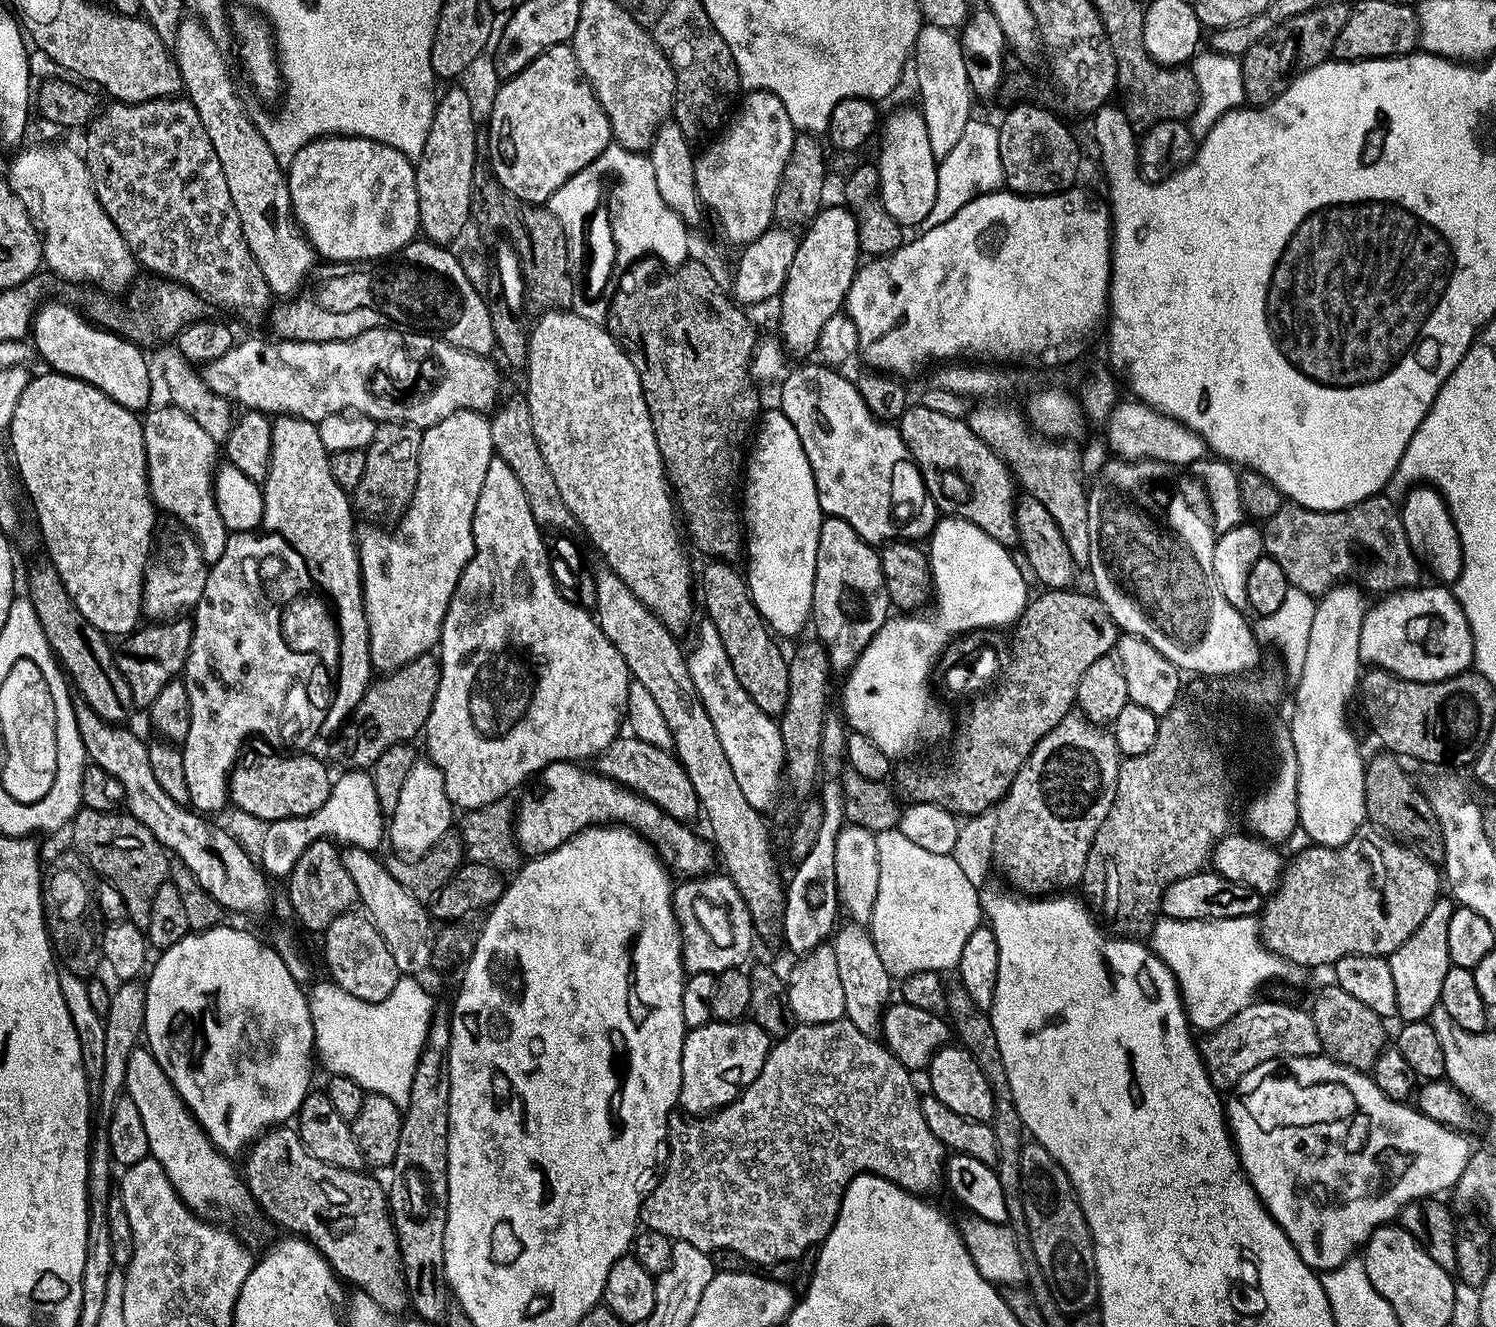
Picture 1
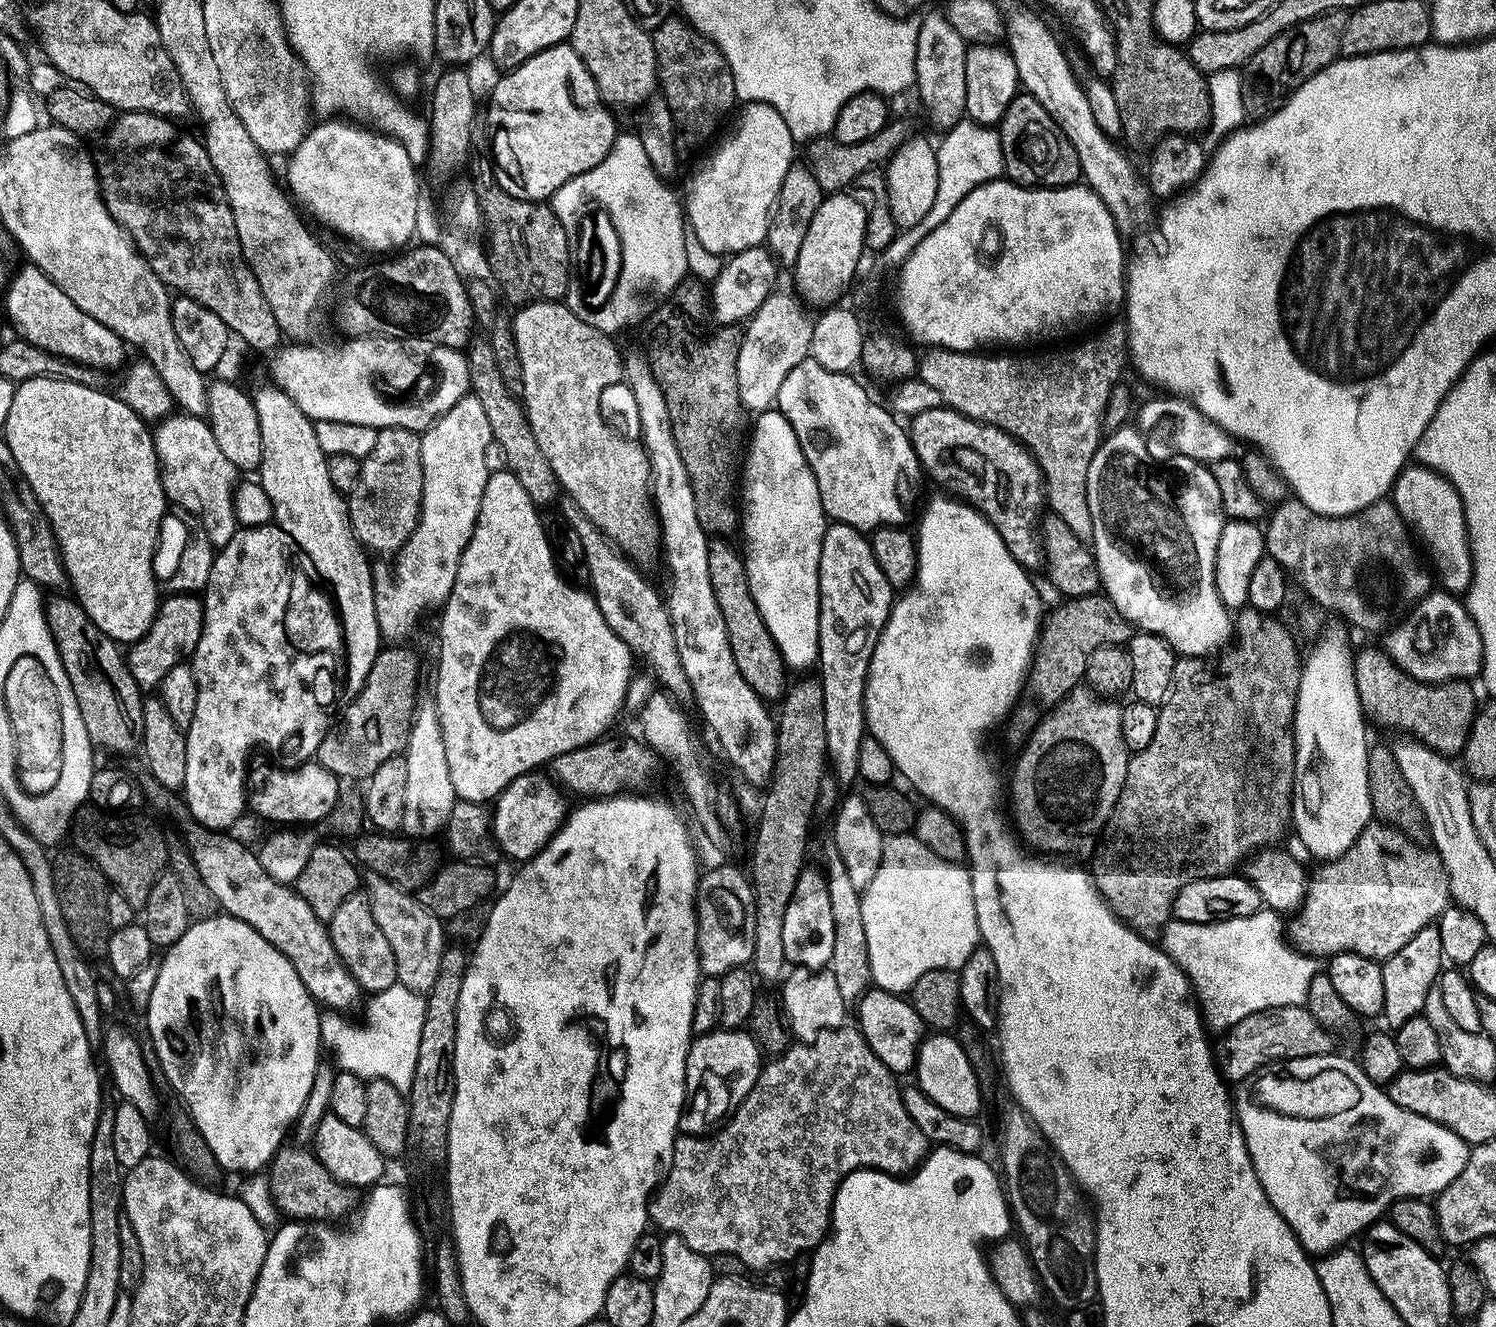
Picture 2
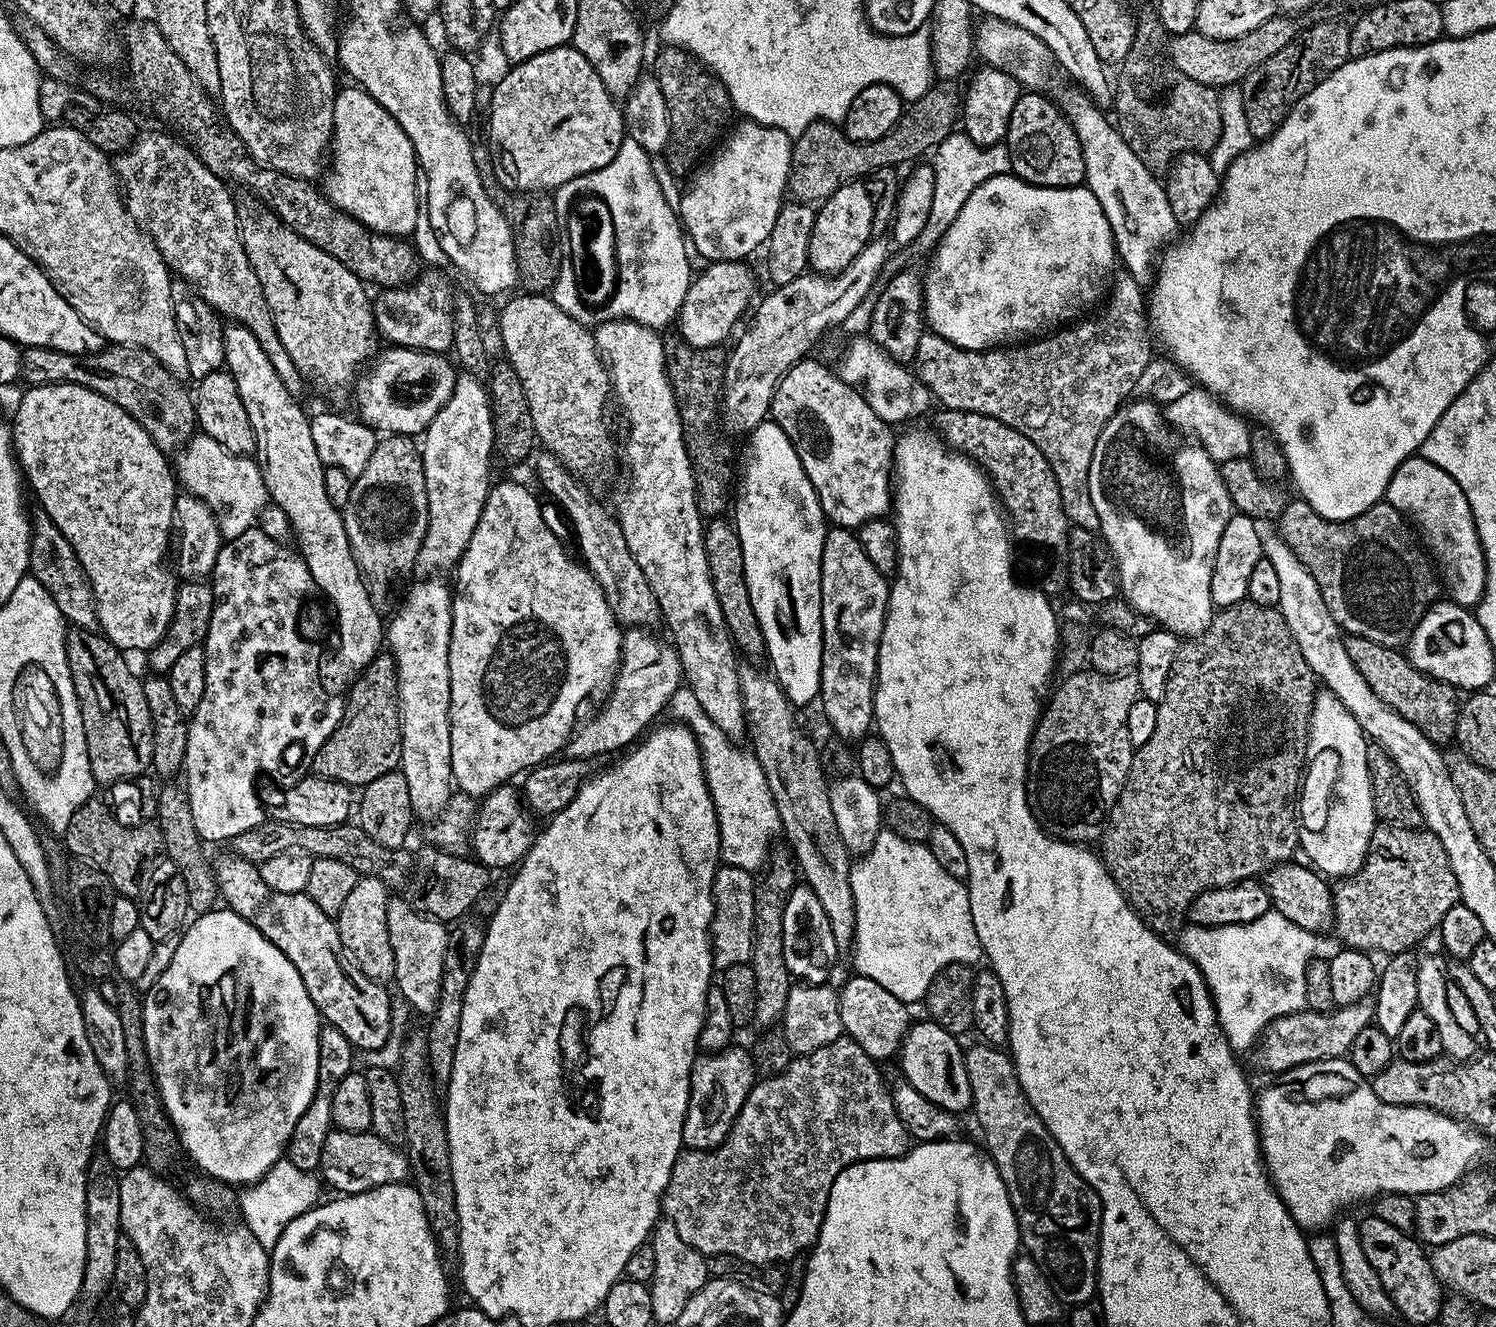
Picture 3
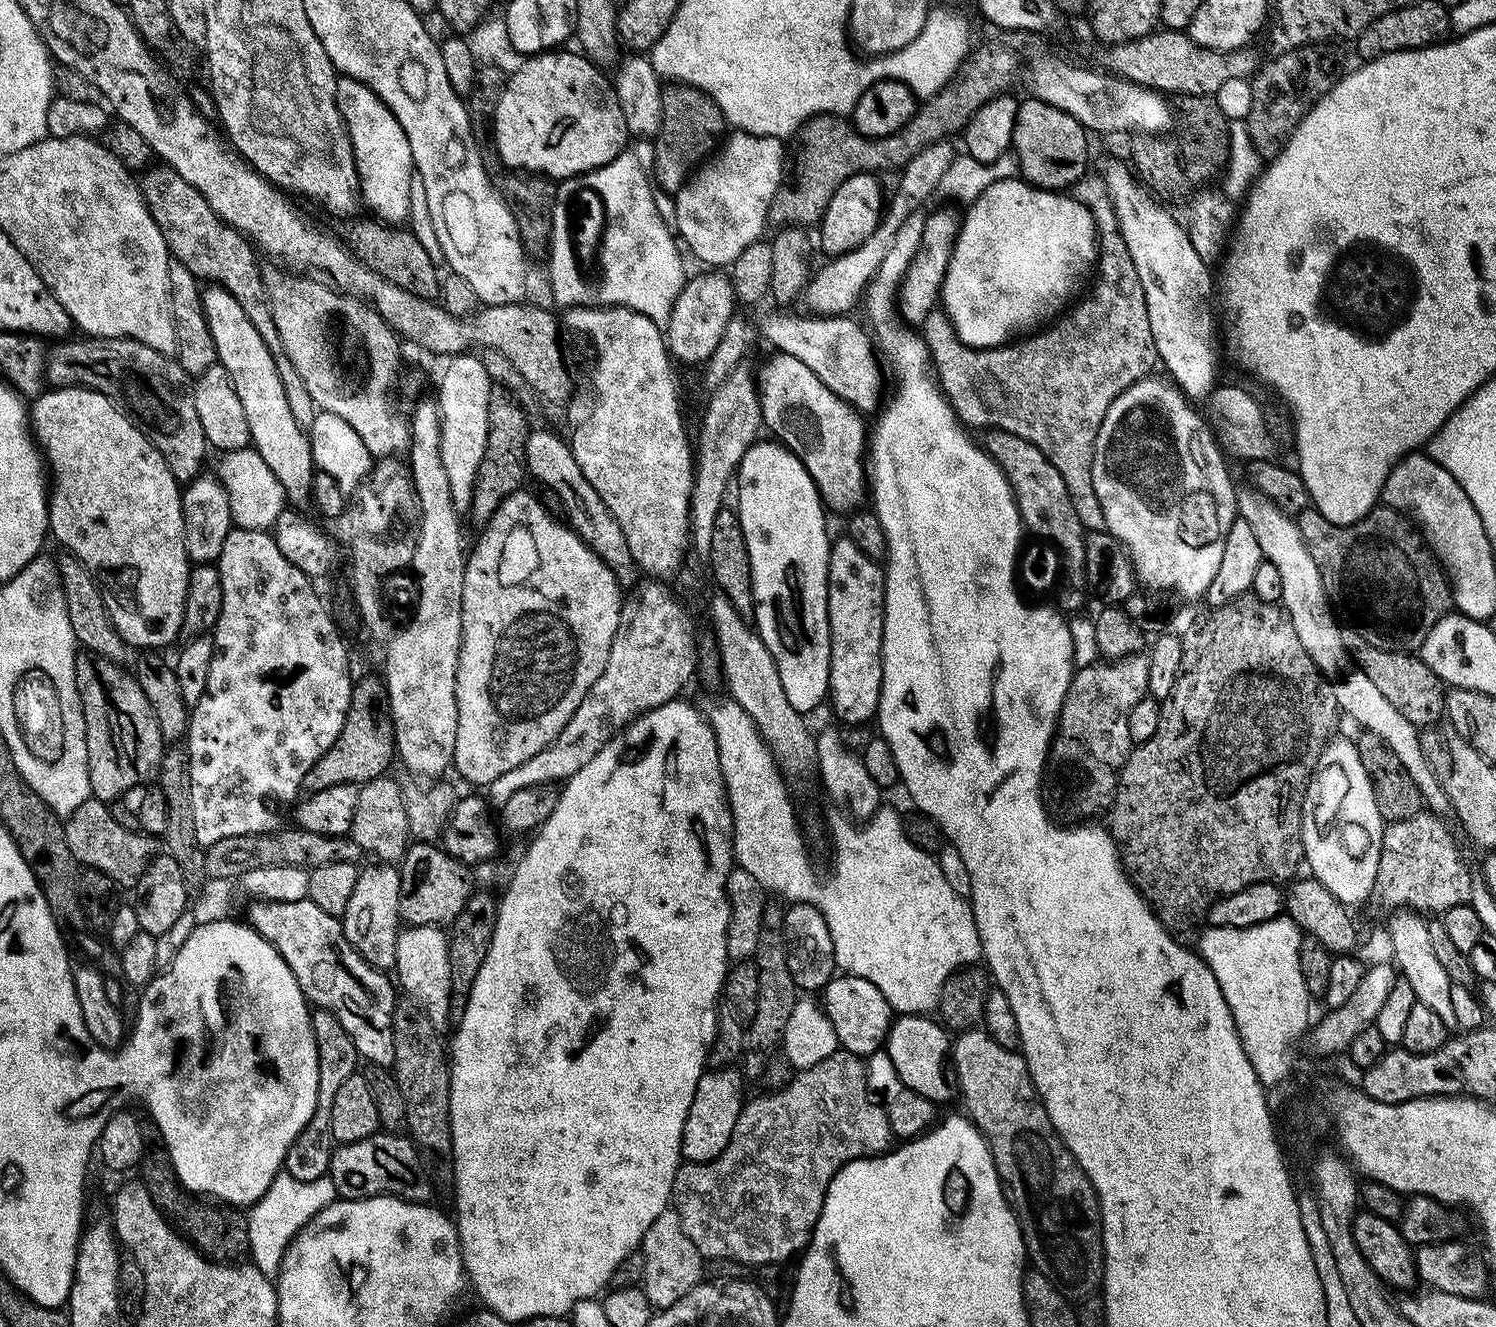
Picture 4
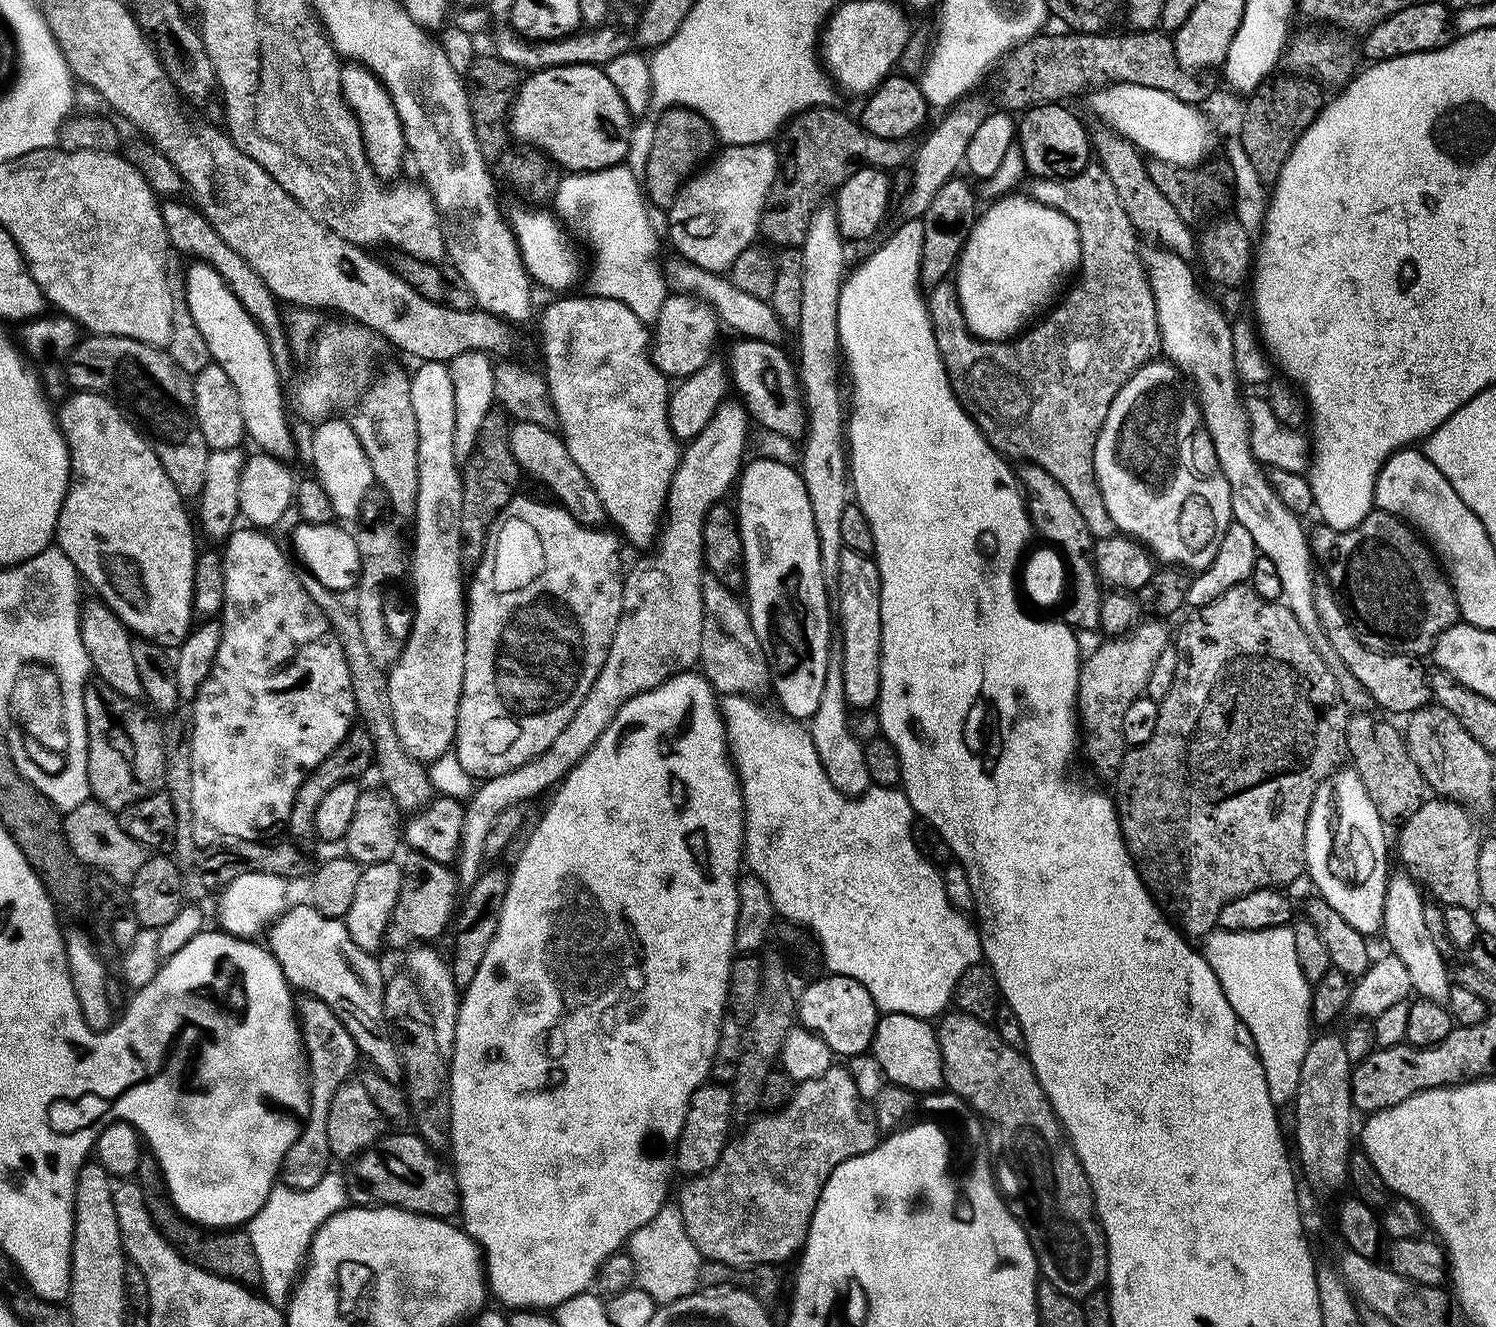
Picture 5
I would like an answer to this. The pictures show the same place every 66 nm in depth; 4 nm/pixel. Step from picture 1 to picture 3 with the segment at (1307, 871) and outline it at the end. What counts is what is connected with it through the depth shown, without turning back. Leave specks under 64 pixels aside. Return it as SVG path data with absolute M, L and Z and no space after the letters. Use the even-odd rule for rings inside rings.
M1381 823L1372 835L1368 854L1360 871L1351 878L1344 878L1335 885L1332 893L1332 918L1334 932L1344 939L1343 943L1360 952L1377 954L1400 954L1411 944L1422 939L1427 932L1435 933L1440 927L1442 918L1446 918L1446 910L1460 903L1458 878L1454 878L1454 870L1450 870L1450 858L1446 858L1446 850L1442 850L1442 842L1433 832L1418 828L1399 828L1396 824Z

